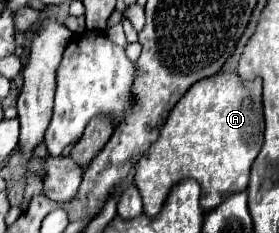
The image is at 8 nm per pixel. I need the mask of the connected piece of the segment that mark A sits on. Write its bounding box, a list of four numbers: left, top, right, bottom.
[135,72,263,216]

